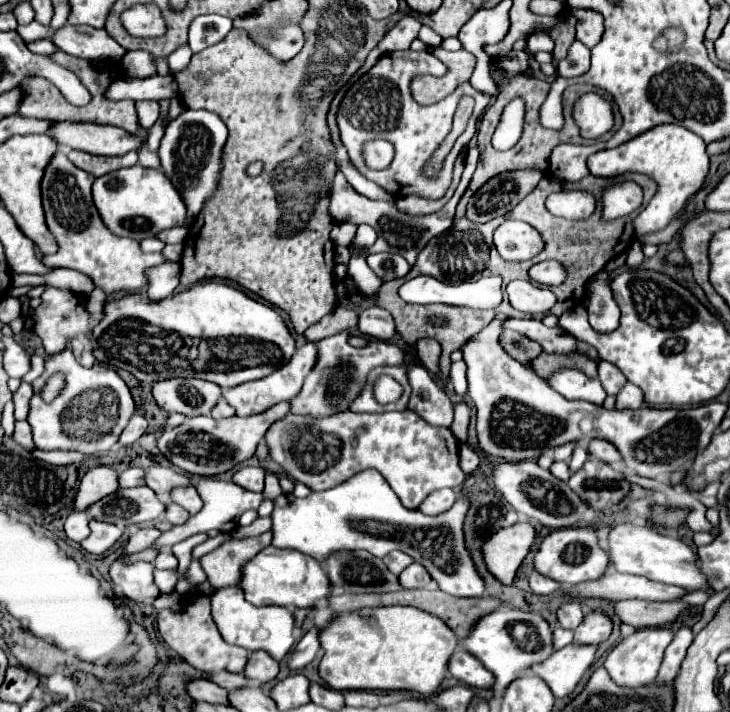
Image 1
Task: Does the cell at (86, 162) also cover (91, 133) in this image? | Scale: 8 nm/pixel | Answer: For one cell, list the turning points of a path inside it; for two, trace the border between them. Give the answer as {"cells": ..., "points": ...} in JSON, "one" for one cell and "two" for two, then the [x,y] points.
{"cells":"two","points":[[82,152],[98,156],[109,157]]}

